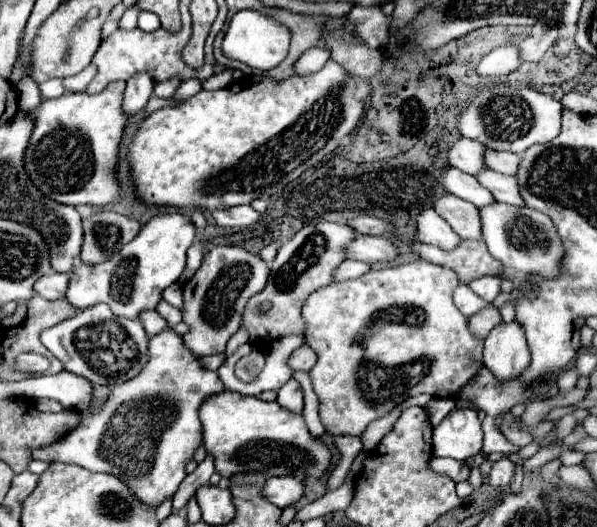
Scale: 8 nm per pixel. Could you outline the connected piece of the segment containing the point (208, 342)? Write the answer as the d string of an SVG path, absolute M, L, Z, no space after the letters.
M214 246L208 250L198 272L184 284L182 316L190 326L190 332L184 334L186 346L198 356L224 353L226 342L240 328L246 302L266 286L268 272L270 268L258 254L240 246Z

